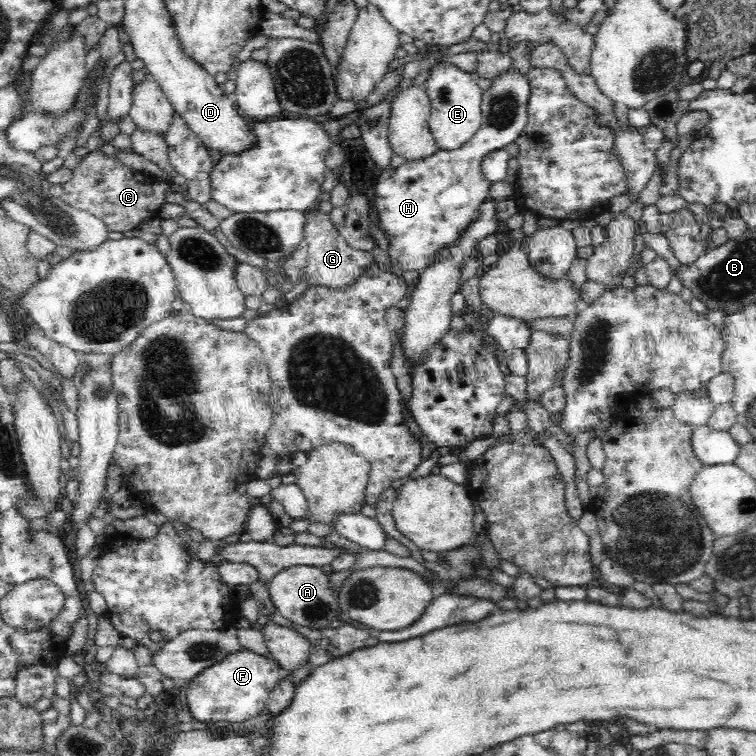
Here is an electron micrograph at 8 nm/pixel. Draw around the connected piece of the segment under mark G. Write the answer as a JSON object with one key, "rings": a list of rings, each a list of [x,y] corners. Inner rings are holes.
{"rings":[[[320,210],[315,213],[309,211],[306,211],[304,240],[299,244],[298,252],[292,256],[292,260],[286,261],[283,266],[287,278],[298,284],[301,280],[300,274],[305,273],[311,285],[344,286],[354,282],[362,274],[364,266],[374,262],[372,254],[370,251],[353,250],[340,232],[333,227],[326,213]]]}

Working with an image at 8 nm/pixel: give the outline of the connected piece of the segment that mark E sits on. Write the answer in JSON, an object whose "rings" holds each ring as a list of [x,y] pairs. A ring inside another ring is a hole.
{"rings":[[[450,63],[439,64],[431,70],[425,85],[431,100],[428,130],[432,133],[433,148],[438,153],[447,153],[467,145],[468,141],[478,132],[483,120],[482,89],[478,87],[471,73],[460,70]]]}

